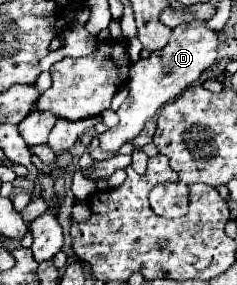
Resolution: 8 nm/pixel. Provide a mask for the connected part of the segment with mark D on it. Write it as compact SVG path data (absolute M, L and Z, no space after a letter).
M193 19L191 23L175 27L171 41L161 51L153 51L147 59L139 59L137 63L133 63L131 71L129 71L129 81L127 81L129 95L117 111L117 115L121 119L119 127L109 129L107 133L99 135L101 149L111 151L111 153L119 151L119 147L123 143L131 141L133 137L137 137L141 133L141 129L149 117L153 117L165 103L173 101L187 87L191 87L191 83L195 79L199 79L199 75L215 63L217 47L219 47L217 35L219 35L219 31L209 29L207 21Z

